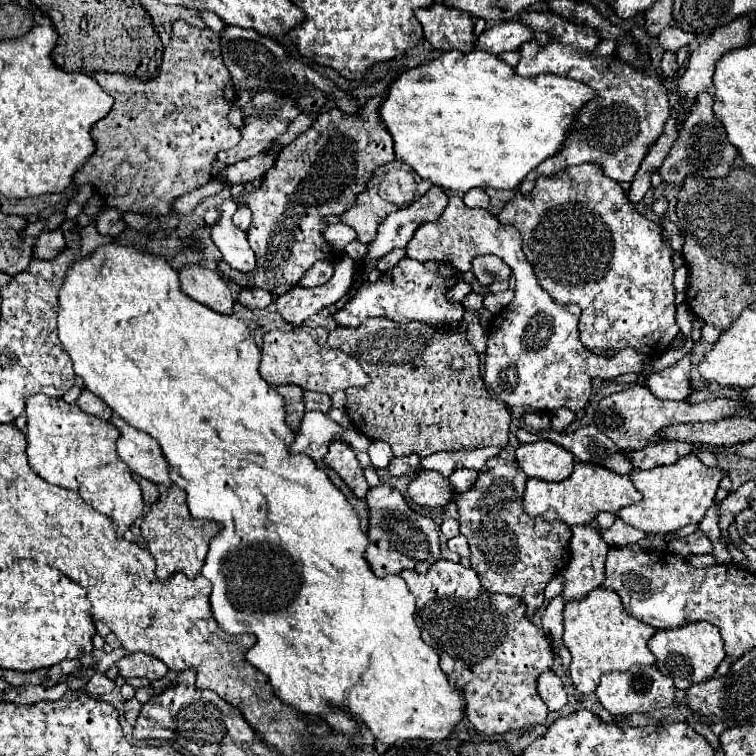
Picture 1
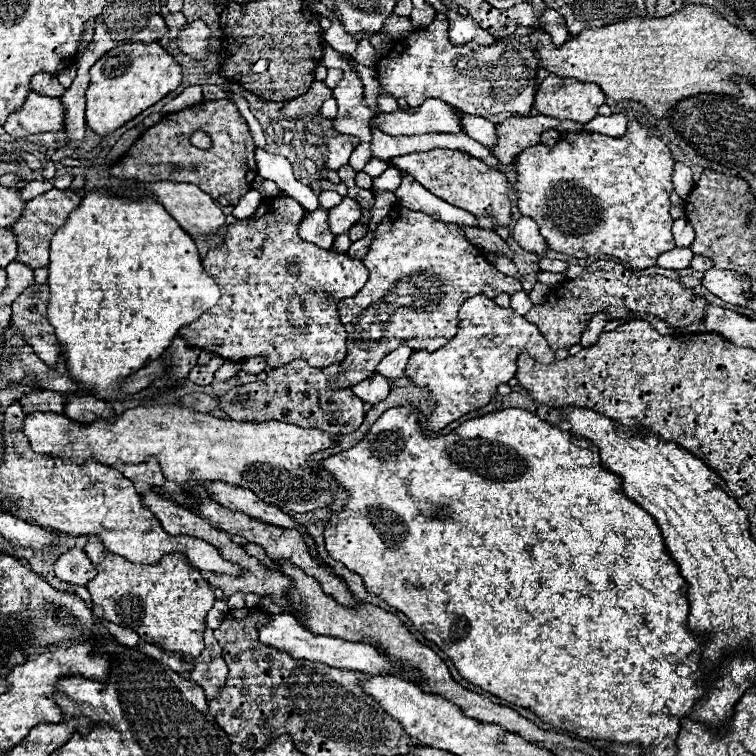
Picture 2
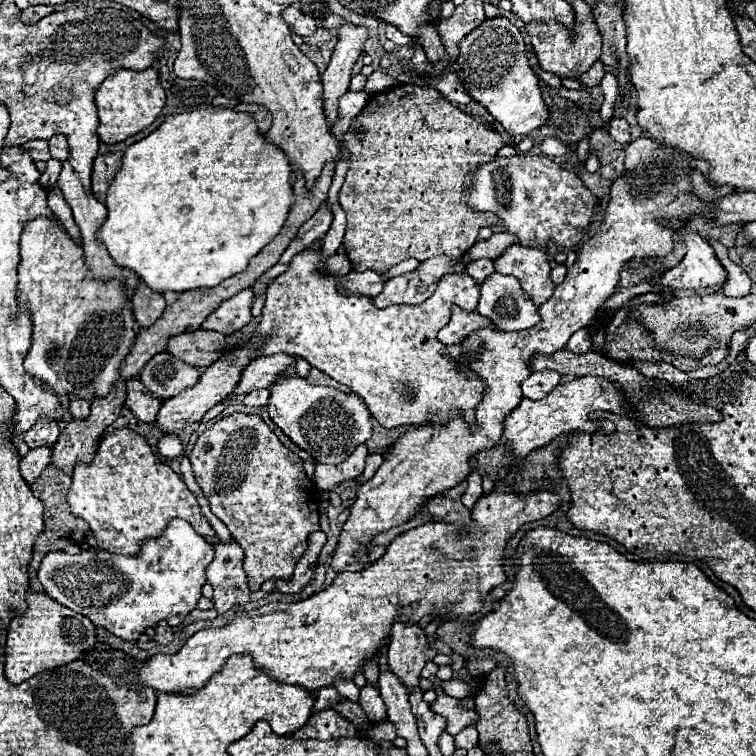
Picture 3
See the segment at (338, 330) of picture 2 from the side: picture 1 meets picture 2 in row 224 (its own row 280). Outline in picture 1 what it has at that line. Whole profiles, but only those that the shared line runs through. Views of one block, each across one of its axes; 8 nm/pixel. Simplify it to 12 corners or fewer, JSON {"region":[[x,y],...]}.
{"region":[[381,96],[324,112],[240,196],[252,272],[282,296],[338,262],[326,216],[354,206],[394,160]]}

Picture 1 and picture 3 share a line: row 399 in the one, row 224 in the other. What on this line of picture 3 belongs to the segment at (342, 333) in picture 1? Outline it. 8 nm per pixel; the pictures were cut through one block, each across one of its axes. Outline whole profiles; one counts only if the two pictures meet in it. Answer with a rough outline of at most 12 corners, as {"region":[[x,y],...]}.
{"region":[[434,88],[374,94],[342,136],[354,272],[460,258],[502,136]]}

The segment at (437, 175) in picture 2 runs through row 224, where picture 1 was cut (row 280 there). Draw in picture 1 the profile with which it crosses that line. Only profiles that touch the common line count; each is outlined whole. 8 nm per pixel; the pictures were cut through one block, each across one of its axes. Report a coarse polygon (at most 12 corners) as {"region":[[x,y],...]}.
{"region":[[476,256],[472,272],[480,284],[510,280],[512,270],[498,256]]}

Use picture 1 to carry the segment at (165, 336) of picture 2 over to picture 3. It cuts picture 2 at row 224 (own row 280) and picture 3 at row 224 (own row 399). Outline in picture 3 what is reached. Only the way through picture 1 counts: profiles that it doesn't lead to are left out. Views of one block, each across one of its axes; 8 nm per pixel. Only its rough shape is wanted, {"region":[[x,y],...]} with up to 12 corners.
{"region":[[246,112],[124,152],[98,228],[154,292],[212,288],[280,232],[290,164]]}

